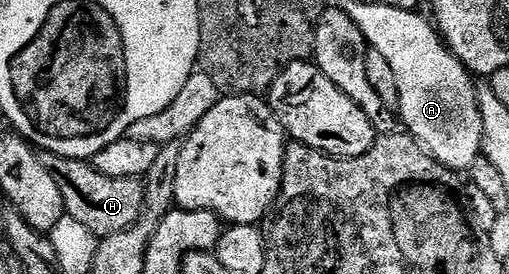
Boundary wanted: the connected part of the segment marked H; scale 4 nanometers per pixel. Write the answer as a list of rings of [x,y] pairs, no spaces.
[[[54,152],[44,153],[43,159],[59,186],[59,194],[63,194],[67,215],[75,218],[75,222],[83,222],[86,233],[94,232],[97,238],[104,238],[127,230],[140,218],[145,205],[145,185],[140,179],[107,178],[107,174],[99,174],[88,160],[68,160]]]

